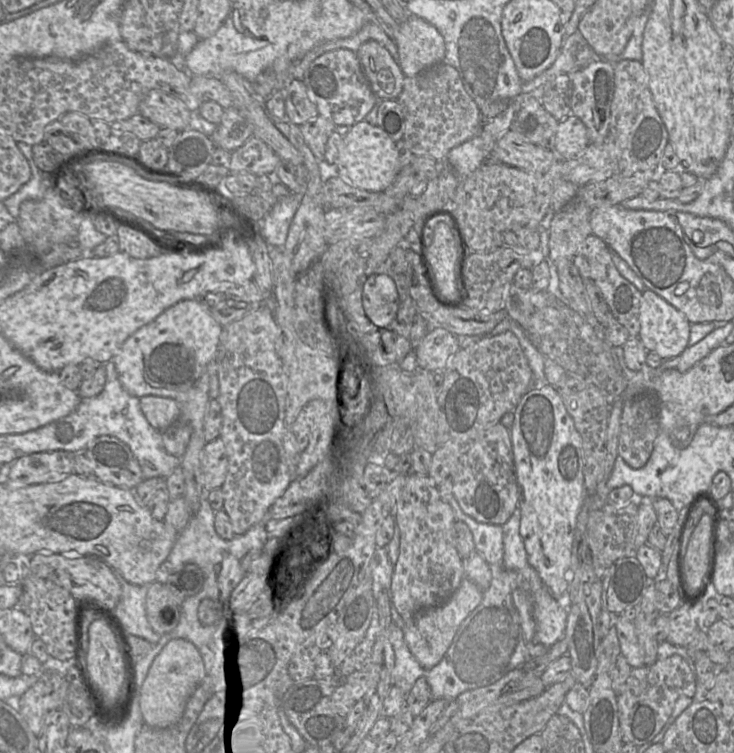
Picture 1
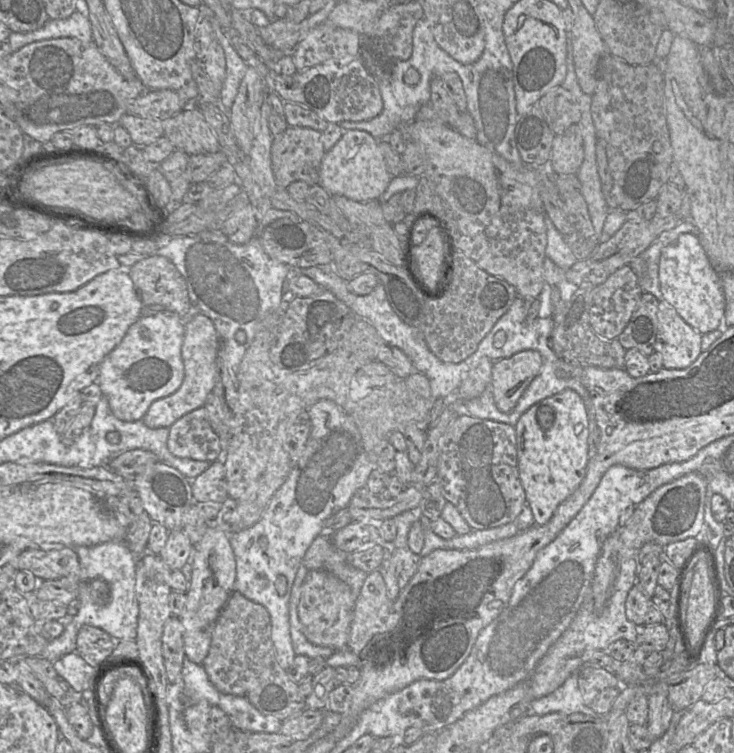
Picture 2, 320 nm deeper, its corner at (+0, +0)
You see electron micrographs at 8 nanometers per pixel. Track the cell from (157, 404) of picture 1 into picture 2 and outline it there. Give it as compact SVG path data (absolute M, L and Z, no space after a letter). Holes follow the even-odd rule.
M203 314L190 316L185 321L185 334L181 349L184 364L184 379L179 389L154 401L144 418L144 424L151 428L170 428L184 415L202 407L213 391L217 379L217 354L219 339L213 322Z

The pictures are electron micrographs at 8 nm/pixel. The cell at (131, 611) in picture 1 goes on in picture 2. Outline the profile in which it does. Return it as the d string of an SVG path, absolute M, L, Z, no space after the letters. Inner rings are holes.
M110 541L95 546L78 546L74 548L81 566L81 579L78 584L80 608L75 616L65 620L65 629L56 639L50 641L40 657L55 662L62 656L76 651L79 630L84 625L99 627L111 635L116 641L135 640L139 605L136 597L136 556L130 551L125 541ZM90 579L103 580L110 590L109 601L101 604L96 601L88 587Z

